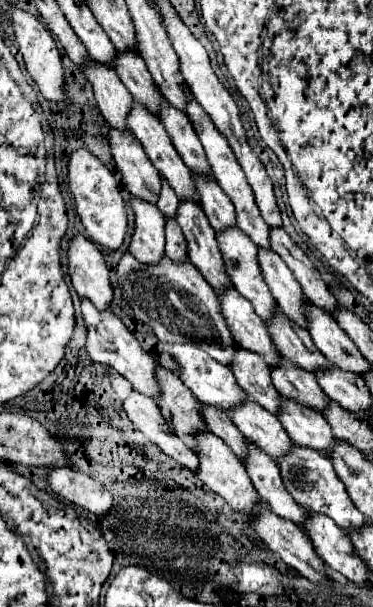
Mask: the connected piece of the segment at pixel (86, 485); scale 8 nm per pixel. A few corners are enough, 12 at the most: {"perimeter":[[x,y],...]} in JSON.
{"perimeter":[[67,466],[51,468],[55,496],[105,514],[113,504],[97,480]]}

